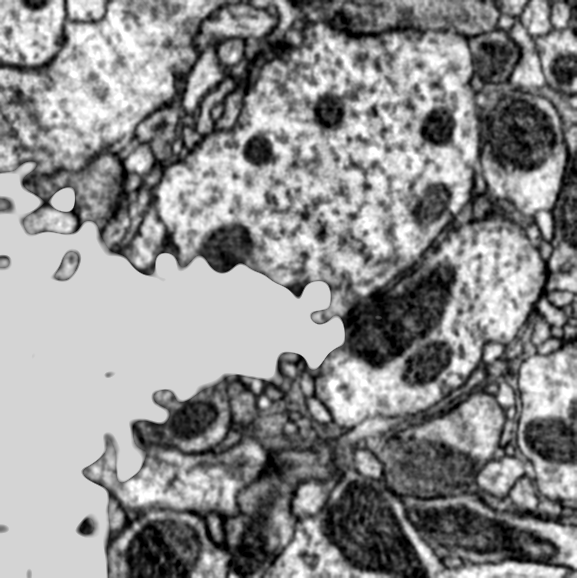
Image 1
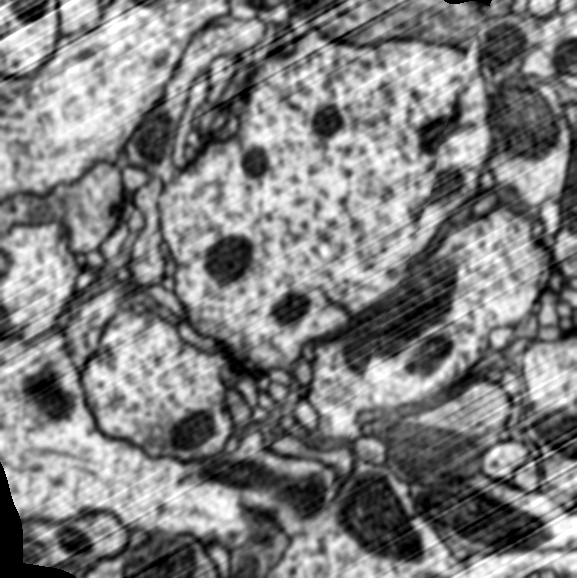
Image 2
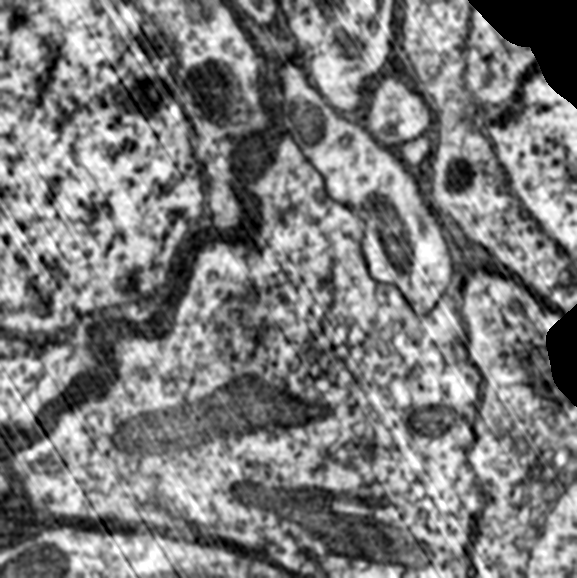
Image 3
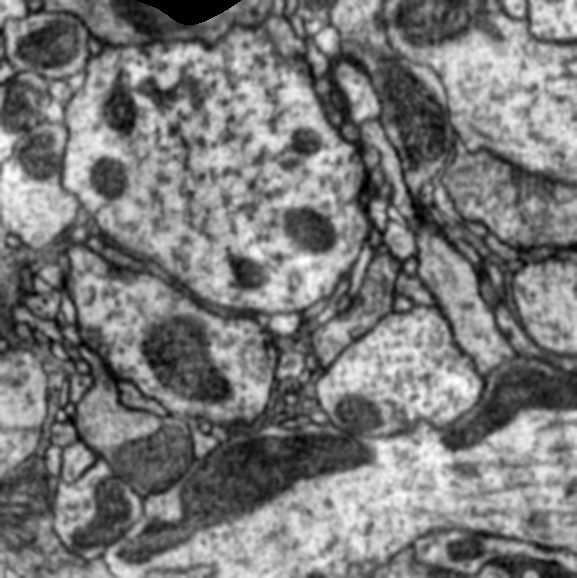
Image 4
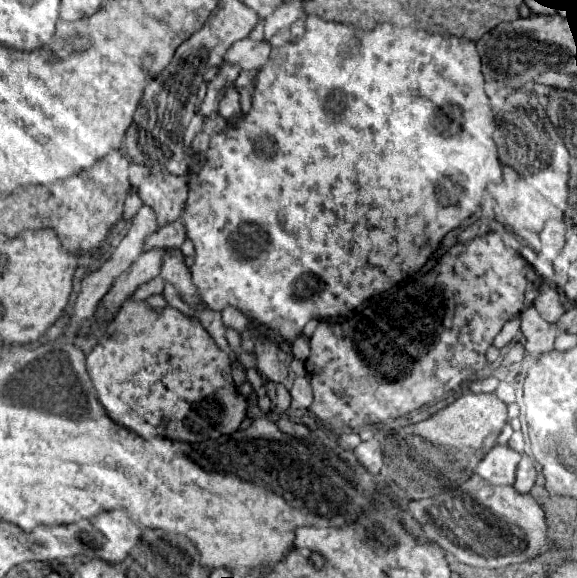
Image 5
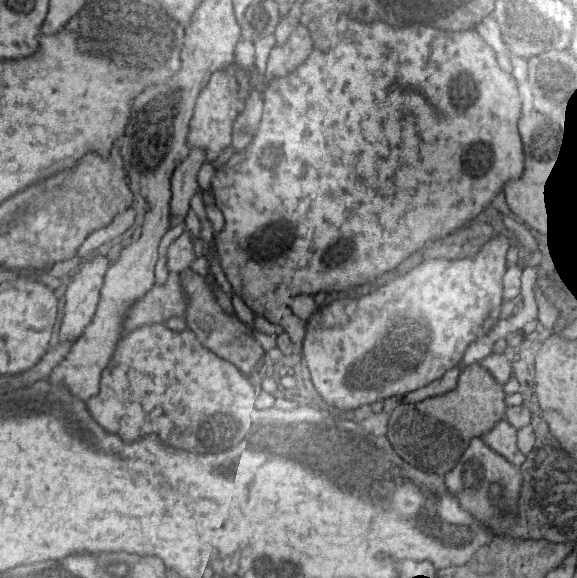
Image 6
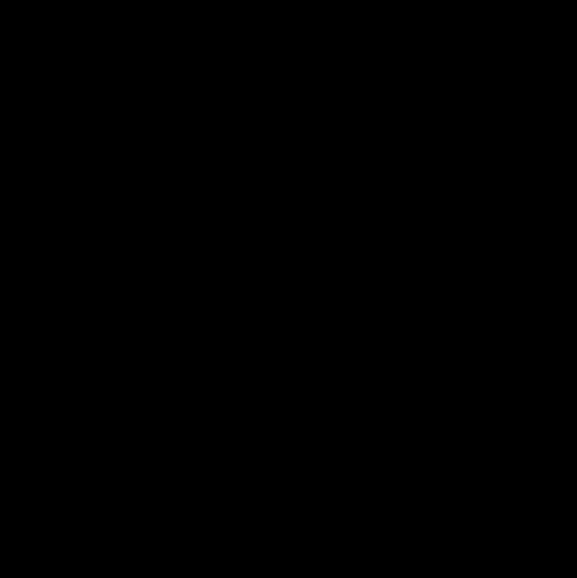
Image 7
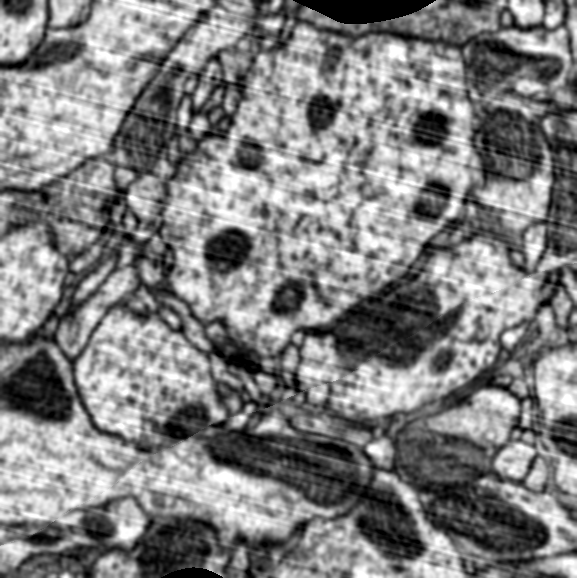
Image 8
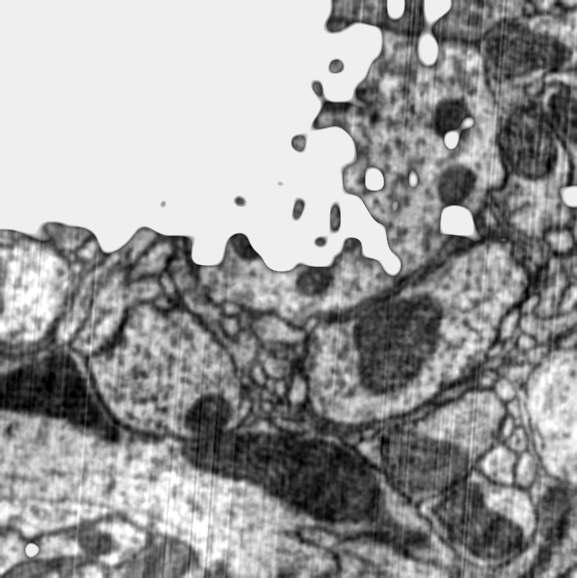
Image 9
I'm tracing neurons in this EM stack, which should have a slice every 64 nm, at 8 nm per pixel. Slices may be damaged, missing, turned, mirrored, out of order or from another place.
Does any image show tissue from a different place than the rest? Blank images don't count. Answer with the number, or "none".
3

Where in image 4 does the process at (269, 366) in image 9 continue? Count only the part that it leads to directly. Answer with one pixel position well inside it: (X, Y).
(290, 364)

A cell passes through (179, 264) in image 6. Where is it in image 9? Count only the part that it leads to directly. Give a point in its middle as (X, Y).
(155, 262)

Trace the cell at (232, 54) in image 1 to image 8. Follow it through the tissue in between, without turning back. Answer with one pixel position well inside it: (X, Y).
(211, 78)

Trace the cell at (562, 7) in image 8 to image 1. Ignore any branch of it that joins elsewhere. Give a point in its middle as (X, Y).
(561, 15)

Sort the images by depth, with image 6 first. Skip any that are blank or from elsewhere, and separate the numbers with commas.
6, 4, 9, 5, 8, 2, 1

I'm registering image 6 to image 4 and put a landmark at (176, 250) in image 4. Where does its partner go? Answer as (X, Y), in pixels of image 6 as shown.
(404, 234)

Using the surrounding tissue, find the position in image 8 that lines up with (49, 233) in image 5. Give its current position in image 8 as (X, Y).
(36, 240)

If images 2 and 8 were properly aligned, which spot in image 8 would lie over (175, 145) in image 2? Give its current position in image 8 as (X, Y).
(167, 139)

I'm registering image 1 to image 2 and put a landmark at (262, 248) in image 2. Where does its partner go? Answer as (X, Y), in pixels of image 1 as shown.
(267, 235)

